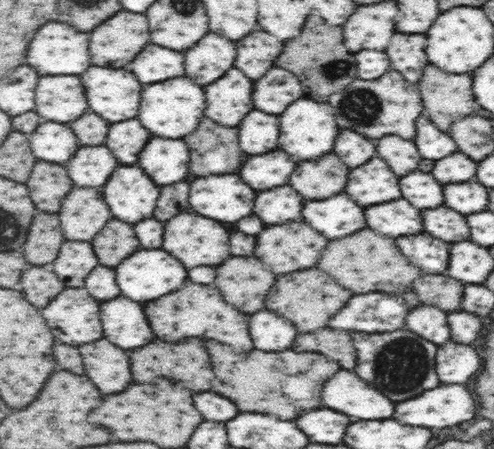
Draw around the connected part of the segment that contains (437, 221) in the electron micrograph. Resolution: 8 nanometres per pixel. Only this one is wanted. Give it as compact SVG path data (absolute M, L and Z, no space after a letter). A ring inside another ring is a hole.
M436 208L436 210L424 210L424 228L428 234L446 240L446 242L462 242L470 236L470 228L466 224L466 218L450 208Z

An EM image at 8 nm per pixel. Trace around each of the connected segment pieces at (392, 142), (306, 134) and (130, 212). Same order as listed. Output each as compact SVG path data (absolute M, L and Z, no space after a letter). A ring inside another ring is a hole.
M386 136L378 140L378 156L388 162L388 166L398 176L406 176L420 164L418 148L412 140L404 140L398 136Z
M300 98L300 100L292 102L286 108L286 112L282 116L278 116L278 120L280 120L280 148L286 150L294 162L314 160L324 154L330 154L334 150L334 140L336 140L340 128L336 124L336 116L334 116L334 110L330 108L330 104L318 104L314 100Z
M120 166L104 186L104 198L112 214L128 224L152 218L160 188L138 166Z

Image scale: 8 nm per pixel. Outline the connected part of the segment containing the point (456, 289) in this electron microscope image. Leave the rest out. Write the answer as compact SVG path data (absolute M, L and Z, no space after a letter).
M426 274L414 282L414 290L420 292L422 302L430 306L438 306L448 312L450 310L460 310L460 302L464 296L464 284L450 278L450 276L440 276L440 274Z

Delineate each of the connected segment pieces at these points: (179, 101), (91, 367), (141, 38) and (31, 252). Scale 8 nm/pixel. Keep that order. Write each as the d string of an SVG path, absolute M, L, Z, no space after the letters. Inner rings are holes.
M174 78L168 82L158 82L154 86L146 86L142 90L138 118L140 118L142 126L150 130L150 134L176 140L176 138L188 136L190 132L194 132L198 128L198 122L204 116L204 110L206 110L204 88L196 86L190 78Z
M106 338L80 346L86 374L104 394L124 392L132 384L128 354Z
M118 12L114 18L90 32L90 56L96 66L122 68L132 62L150 42L148 18L144 14Z
M38 214L32 222L24 244L24 256L30 264L50 266L56 260L60 246L64 244L64 236L60 230L58 214Z

